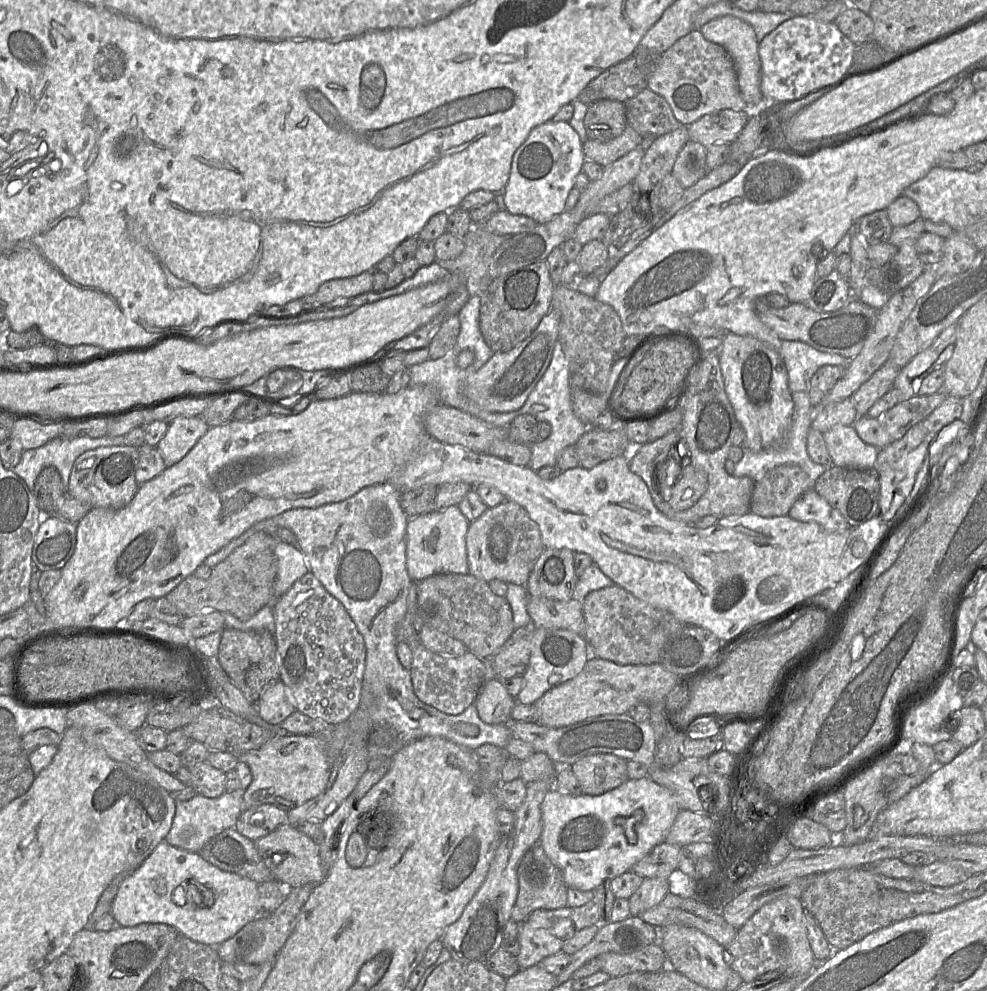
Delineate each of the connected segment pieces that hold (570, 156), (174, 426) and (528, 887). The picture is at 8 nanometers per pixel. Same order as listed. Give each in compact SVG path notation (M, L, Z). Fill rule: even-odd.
M548 121L534 127L513 155L510 175L502 191L506 210L527 216L537 224L545 224L563 212L568 194L585 161L582 144L568 122Z
M178 416L173 419L156 446L166 467L173 466L184 458L209 428L201 416Z
M540 843L534 844L521 858L517 867L518 894L512 909L511 919L524 922L537 909L559 909L567 906L567 886L561 871L545 854Z

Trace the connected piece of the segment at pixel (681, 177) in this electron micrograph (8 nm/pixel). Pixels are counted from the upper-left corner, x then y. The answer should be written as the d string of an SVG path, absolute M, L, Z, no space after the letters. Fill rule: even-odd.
M688 141L678 153L671 174L684 189L707 174L707 149L698 142Z

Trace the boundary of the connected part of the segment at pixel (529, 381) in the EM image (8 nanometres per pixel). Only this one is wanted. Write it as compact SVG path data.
M551 308L528 338L508 352L495 353L468 378L467 398L490 412L507 413L520 409L551 363L554 346L558 341L559 326L558 311Z

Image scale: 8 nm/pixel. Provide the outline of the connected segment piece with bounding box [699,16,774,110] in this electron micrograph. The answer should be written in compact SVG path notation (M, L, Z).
M720 16L705 23L700 29L702 36L722 46L730 55L735 67L740 94L749 110L757 110L761 106L773 106L768 103L761 92L761 61L758 53L759 42L750 24L734 16Z

